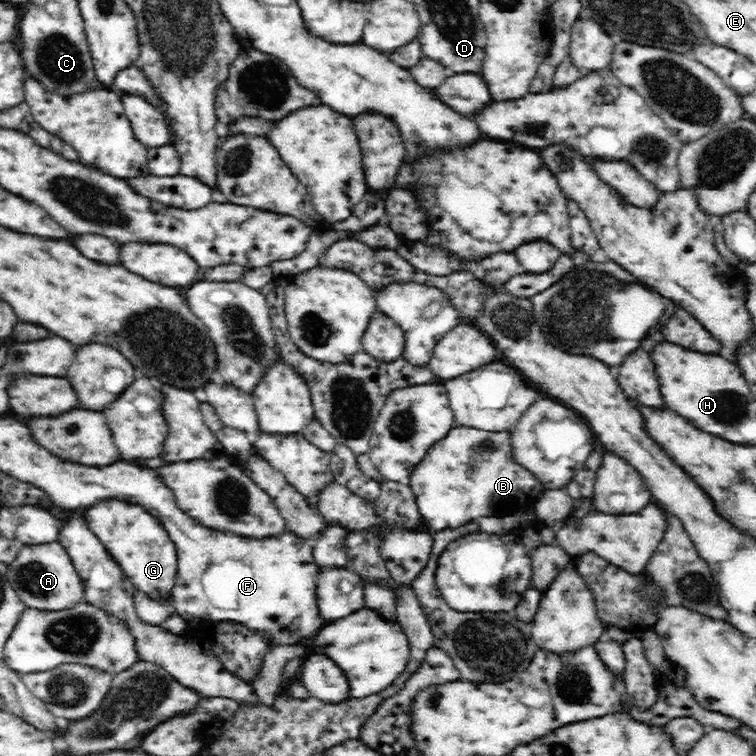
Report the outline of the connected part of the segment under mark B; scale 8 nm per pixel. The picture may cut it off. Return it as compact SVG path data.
M458 424L455 425L454 428L451 428L448 434L444 435L442 440L437 440L432 446L428 447L426 454L416 463L416 466L413 467L412 472L410 472L409 479L410 490L412 490L412 494L414 494L414 498L416 499L416 506L421 519L423 519L424 522L428 522L428 526L434 528L434 530L458 528L458 526L466 524L468 520L474 520L474 518L480 518L480 516L506 516L506 514L513 514L516 511L531 507L533 502L547 490L547 488L544 487L544 482L540 481L538 475L530 472L526 466L522 466L522 464L516 462L510 432L506 432L506 430L480 430L480 428L474 428L474 426L458 426Z

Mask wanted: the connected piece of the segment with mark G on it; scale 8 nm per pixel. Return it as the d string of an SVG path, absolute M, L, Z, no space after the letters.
M118 500L98 502L86 512L86 518L92 522L90 529L96 530L94 533L108 546L108 551L116 557L138 590L148 591L152 597L170 594L177 575L177 552L172 539L157 518L150 516L140 506Z

